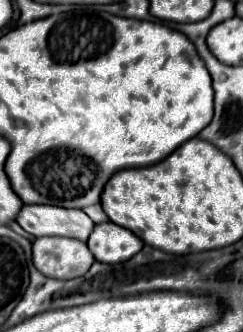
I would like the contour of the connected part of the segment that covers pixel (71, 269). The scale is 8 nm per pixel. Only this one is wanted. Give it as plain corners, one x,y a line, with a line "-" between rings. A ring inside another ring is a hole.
40,237
32,247
34,267
52,279
76,279
84,275
94,257
88,245
70,237

